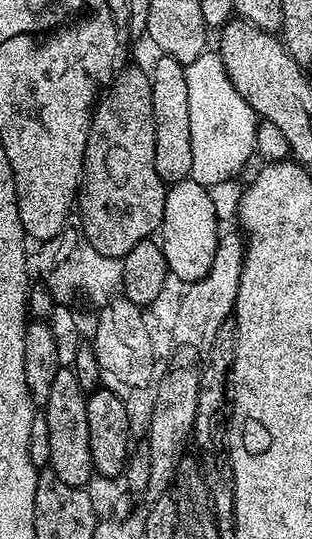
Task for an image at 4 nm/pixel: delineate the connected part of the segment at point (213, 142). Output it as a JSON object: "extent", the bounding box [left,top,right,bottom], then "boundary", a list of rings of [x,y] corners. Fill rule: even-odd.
{"extent":[186,51,259,186],"boundary":[[[207,51],[192,64],[186,66],[188,79],[188,123],[192,127],[192,171],[189,180],[204,186],[233,181],[238,172],[255,156],[254,144],[258,130],[259,116],[252,106],[246,102],[244,95],[232,87],[232,79],[228,79],[228,71],[224,71],[224,63],[217,52]]]}

